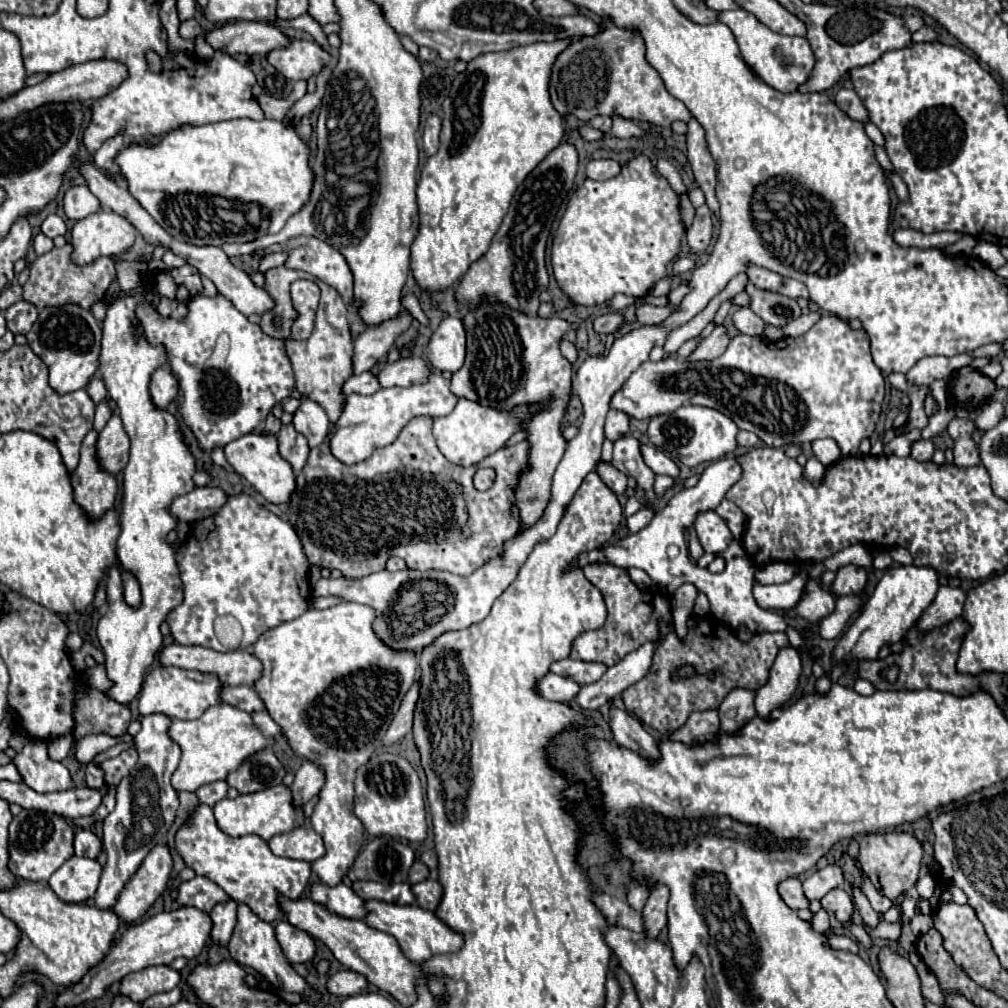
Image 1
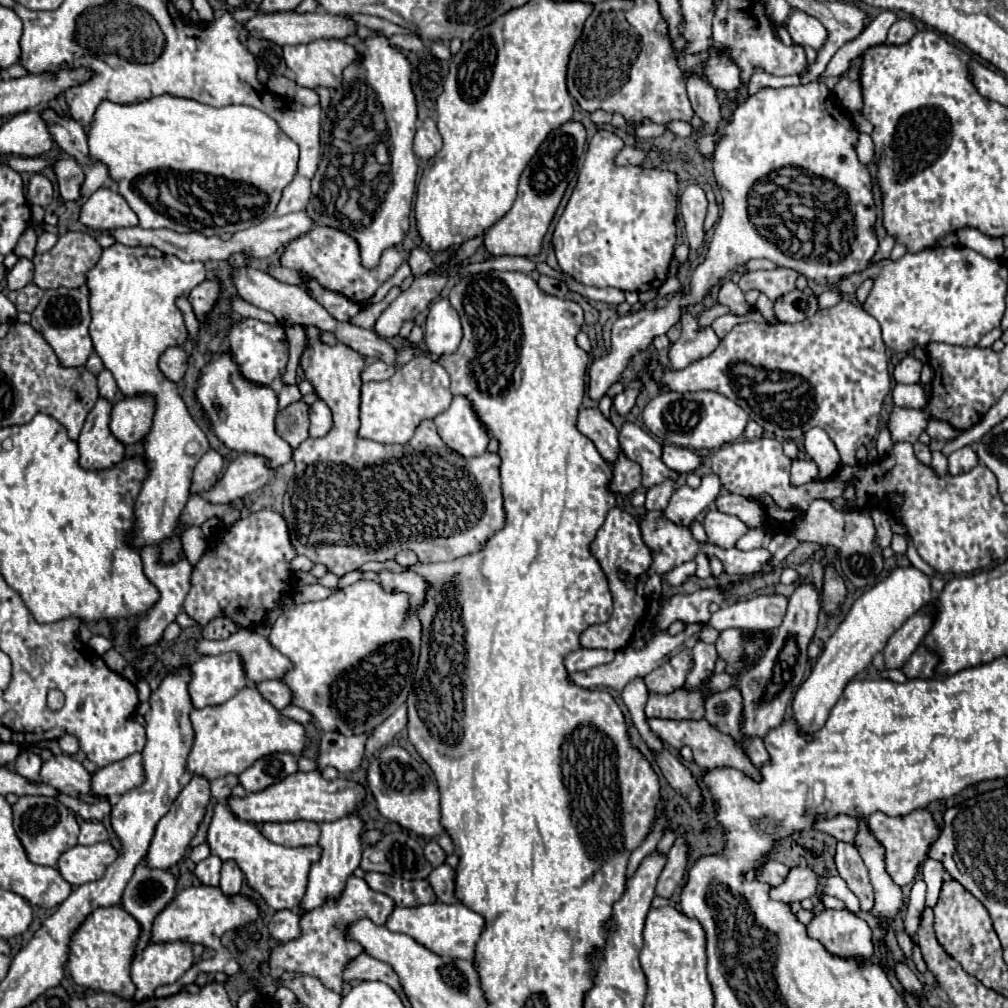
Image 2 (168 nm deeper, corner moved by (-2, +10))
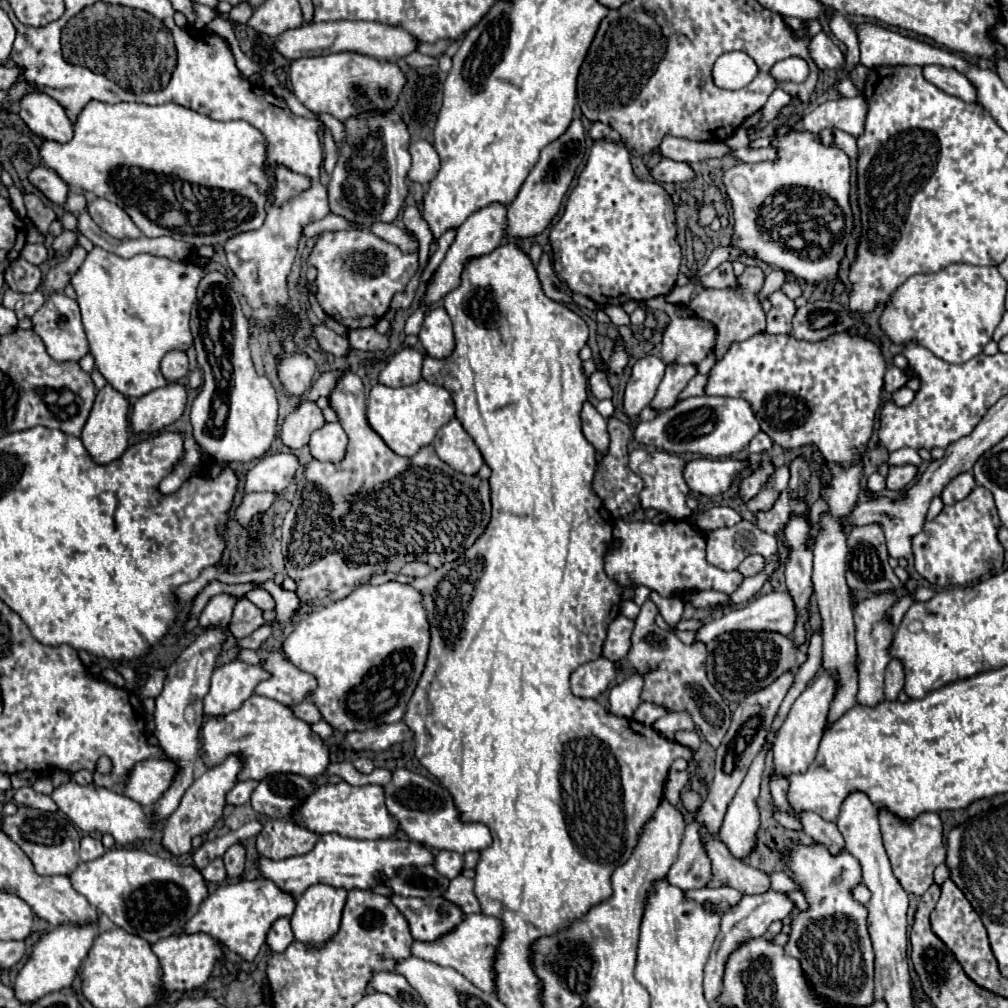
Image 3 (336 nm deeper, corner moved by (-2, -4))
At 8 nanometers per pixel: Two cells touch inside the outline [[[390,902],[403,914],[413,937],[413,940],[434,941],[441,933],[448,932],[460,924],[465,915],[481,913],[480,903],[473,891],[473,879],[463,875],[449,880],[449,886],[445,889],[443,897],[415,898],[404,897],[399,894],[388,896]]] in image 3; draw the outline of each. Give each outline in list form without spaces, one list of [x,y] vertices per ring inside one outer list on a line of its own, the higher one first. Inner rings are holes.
[[[459,875],[457,878],[449,880],[449,886],[445,889],[443,898],[460,908],[464,915],[481,913],[480,903],[474,895],[473,879],[471,878]]]
[[[392,894],[387,898],[408,921],[413,940],[434,941],[441,933],[454,929],[465,917],[460,908],[443,897],[415,898]]]

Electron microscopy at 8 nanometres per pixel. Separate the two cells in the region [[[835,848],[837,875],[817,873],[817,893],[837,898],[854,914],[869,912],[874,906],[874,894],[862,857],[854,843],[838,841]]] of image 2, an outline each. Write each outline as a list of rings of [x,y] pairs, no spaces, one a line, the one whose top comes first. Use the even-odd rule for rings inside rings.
[[[838,841],[835,848],[833,859],[837,875],[844,879],[848,888],[857,896],[861,911],[869,912],[874,906],[874,894],[862,857],[854,843]]]
[[[817,873],[817,893],[821,895],[830,895],[837,900],[842,901],[847,910],[854,914],[859,914],[860,904],[857,901],[857,896],[852,893],[848,885],[839,875],[823,875]]]

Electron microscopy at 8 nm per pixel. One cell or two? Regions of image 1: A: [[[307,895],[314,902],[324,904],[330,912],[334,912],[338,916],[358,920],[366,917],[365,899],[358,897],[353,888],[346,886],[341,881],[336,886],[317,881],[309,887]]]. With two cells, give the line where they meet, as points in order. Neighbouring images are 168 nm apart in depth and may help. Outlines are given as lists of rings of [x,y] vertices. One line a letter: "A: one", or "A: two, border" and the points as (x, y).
A: one

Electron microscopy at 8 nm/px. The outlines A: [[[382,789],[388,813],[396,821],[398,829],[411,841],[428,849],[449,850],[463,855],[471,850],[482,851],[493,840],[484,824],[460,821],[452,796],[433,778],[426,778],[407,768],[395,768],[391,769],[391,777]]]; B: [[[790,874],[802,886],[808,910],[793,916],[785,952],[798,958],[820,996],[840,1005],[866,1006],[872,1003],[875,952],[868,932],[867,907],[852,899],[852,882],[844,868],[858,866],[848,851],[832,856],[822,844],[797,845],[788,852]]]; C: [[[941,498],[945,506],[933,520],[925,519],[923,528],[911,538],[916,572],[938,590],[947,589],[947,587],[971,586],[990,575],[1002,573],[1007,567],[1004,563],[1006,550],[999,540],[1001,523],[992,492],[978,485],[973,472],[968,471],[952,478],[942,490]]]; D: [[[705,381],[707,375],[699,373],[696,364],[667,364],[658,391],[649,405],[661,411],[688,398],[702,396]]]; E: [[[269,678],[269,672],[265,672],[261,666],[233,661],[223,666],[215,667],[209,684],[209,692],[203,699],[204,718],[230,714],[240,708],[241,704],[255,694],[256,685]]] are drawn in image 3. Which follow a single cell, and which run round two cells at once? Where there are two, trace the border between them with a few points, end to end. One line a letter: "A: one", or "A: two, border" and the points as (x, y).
A: one
B: one
C: two, border (978, 485), (961, 499), (945, 505)
D: two, border (698, 372), (679, 392), (676, 397), (677, 402)
E: one

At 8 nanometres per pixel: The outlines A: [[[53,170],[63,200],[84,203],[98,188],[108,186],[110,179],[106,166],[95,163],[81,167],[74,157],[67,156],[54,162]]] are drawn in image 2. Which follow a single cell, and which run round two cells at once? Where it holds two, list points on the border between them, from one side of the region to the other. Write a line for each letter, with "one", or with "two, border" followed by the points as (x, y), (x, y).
A: two, border (84, 168), (82, 170), (84, 177), (80, 187), (79, 200)

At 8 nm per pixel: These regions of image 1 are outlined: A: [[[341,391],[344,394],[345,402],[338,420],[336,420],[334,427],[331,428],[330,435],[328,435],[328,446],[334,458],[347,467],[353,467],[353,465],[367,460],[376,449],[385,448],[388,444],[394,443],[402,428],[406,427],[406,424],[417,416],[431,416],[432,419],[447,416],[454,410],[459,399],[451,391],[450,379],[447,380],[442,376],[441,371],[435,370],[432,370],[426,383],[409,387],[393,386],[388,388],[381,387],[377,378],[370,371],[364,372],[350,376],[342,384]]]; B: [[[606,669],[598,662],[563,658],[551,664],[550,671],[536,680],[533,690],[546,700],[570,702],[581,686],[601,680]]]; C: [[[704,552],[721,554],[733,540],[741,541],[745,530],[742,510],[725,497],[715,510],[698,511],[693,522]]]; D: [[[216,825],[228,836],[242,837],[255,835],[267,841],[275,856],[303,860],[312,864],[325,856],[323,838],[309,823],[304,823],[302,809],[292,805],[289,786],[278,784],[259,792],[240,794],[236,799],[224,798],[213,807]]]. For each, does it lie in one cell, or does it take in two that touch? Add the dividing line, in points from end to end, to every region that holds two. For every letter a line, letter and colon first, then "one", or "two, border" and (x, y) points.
A: two, border (380, 386), (369, 394), (351, 393), (344, 396)
B: two, border (550, 671), (572, 679), (580, 686)
C: two, border (714, 511), (723, 519), (733, 539)
D: two, border (303, 822), (288, 831), (277, 833), (267, 841)

